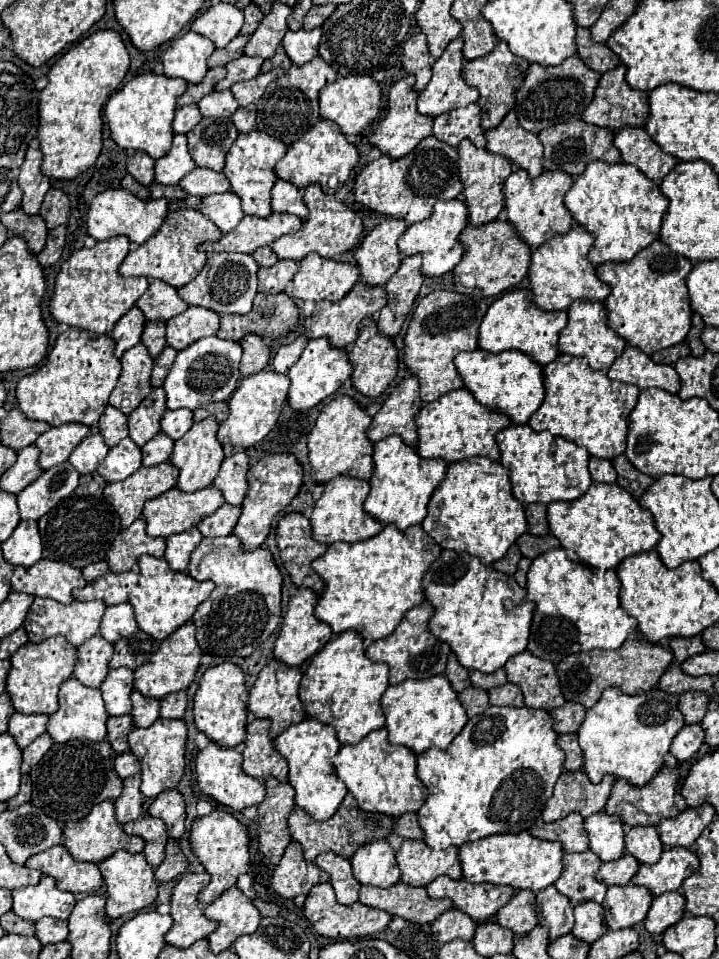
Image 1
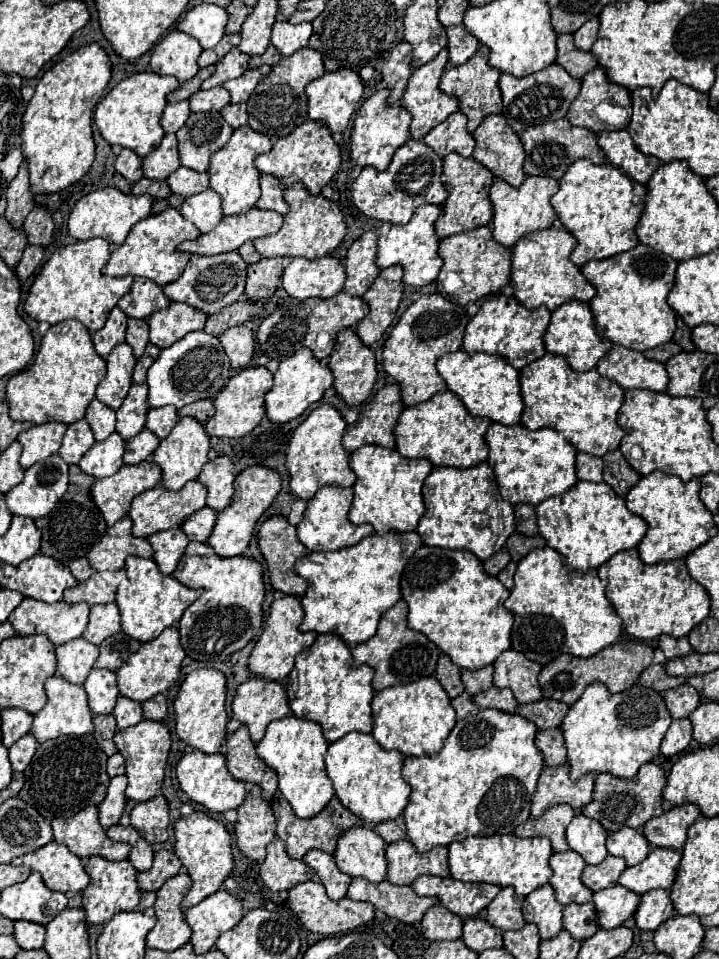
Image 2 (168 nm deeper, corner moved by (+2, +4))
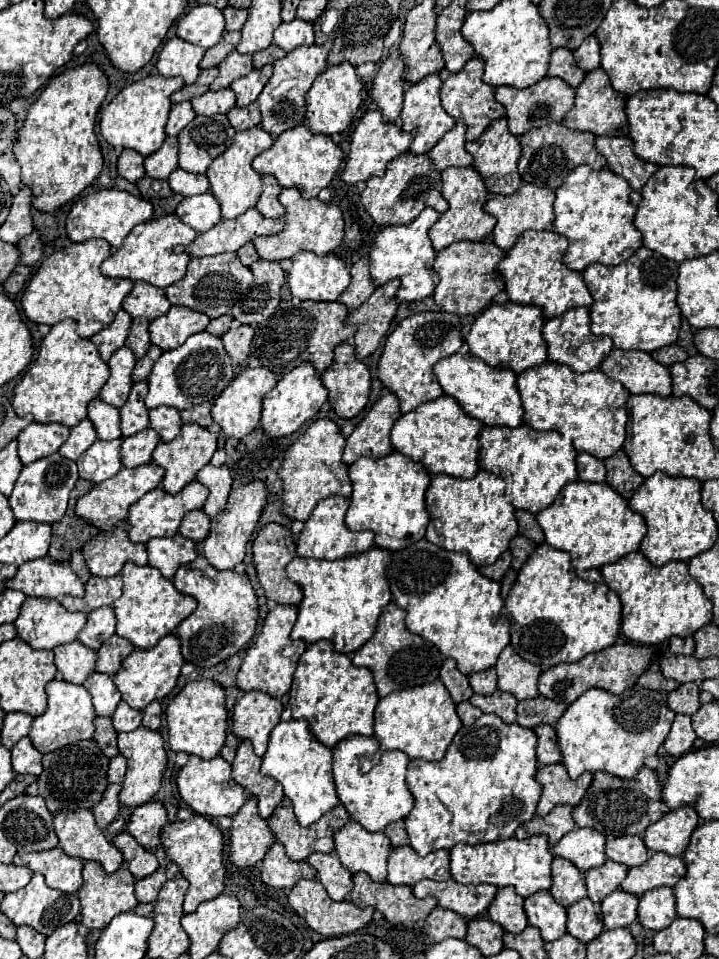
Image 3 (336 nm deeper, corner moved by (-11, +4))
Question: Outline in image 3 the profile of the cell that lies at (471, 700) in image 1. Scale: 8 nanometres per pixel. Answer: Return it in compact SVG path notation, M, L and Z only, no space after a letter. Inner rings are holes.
M461 702L461 704L457 704L457 714L459 714L463 724L473 724L483 712L479 708L475 708L473 704L469 704L469 702Z

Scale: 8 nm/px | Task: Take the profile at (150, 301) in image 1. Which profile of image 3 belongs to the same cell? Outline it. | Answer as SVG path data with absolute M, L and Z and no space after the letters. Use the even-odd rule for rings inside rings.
M135 282L131 294L123 302L123 308L131 318L155 320L161 314L165 314L171 308L171 304L165 296L165 290L147 282Z

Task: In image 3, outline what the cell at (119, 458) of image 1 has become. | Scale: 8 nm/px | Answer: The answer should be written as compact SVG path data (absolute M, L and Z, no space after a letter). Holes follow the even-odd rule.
M121 438L113 440L113 442L101 442L97 440L87 452L85 456L81 456L77 460L79 466L79 476L99 484L111 476L115 476L123 464L121 464Z

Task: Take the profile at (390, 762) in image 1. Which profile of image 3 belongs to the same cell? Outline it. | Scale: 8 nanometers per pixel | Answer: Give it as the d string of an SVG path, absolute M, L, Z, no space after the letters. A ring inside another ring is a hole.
M349 736L341 740L341 744L333 746L333 778L337 786L337 796L351 818L369 832L383 830L387 824L403 820L415 802L405 784L405 772L409 764L405 752L381 752L379 762L369 772L361 770L361 758L373 758L379 750L381 744L375 740L375 736Z

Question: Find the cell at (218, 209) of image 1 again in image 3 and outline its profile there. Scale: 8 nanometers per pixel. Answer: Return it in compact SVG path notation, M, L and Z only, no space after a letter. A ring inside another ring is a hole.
M207 194L185 198L175 212L185 224L189 224L197 232L207 232L215 224L221 222L221 204L217 204L217 198Z

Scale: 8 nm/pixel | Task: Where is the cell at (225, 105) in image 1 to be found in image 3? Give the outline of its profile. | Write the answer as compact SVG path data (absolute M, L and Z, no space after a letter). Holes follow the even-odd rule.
M223 88L217 92L209 90L209 92L193 98L191 104L193 104L193 110L203 116L211 116L217 112L227 114L235 106L235 94L231 92L231 88Z

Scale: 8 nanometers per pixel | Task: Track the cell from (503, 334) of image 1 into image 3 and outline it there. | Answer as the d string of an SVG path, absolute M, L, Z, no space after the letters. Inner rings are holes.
M495 302L477 316L465 342L469 344L469 352L485 360L489 366L503 366L519 374L547 360L545 338L541 336L543 324L545 316L537 306L523 306L517 302L503 302L503 304Z

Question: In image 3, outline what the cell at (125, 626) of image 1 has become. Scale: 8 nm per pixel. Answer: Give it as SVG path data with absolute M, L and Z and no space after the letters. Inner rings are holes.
M111 606L97 608L89 614L87 626L81 630L77 640L97 650L105 640L109 640L109 636L115 634L115 626L117 626L117 618L113 616L113 608Z

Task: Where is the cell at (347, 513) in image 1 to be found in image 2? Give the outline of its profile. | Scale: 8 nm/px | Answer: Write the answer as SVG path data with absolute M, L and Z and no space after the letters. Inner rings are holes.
M324 486L324 488L320 488L320 492L316 492L316 496L306 504L304 518L296 528L298 530L296 536L306 546L306 550L310 550L310 552L340 550L340 548L358 544L362 538L366 538L366 536L370 536L374 532L374 528L368 526L368 524L354 526L348 520L348 504L350 502L352 502L352 488Z

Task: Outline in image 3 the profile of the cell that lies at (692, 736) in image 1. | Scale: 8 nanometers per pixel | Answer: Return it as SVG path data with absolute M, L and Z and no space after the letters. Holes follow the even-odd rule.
M677 714L675 722L673 722L673 728L671 728L663 748L673 756L681 756L693 746L695 738L697 738L697 734L691 728L691 718L685 716L685 714Z

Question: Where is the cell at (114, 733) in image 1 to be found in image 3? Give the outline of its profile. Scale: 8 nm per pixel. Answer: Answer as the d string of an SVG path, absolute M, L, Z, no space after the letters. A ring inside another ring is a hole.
M95 718L95 736L93 736L101 750L113 758L119 754L119 748L117 748L117 730L113 728L113 722L111 718Z

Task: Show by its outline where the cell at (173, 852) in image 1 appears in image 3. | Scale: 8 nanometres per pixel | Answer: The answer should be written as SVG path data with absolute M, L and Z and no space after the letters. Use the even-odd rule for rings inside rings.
M169 862L167 866L161 866L155 874L137 880L137 884L135 884L135 896L137 896L137 900L139 902L155 902L157 900L157 892L161 890L161 886L167 880L175 878L177 874L179 874L177 864Z

